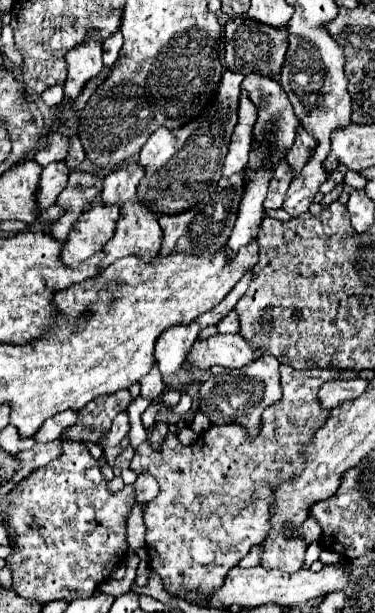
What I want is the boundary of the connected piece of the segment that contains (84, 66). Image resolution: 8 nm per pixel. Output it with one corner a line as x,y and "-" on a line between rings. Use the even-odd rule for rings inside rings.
93,30
85,46
77,46
77,50
69,50
69,54
65,56
65,62
67,62
65,98
77,98
85,82
101,72
103,68
101,46
103,46
101,38
97,38
97,30

